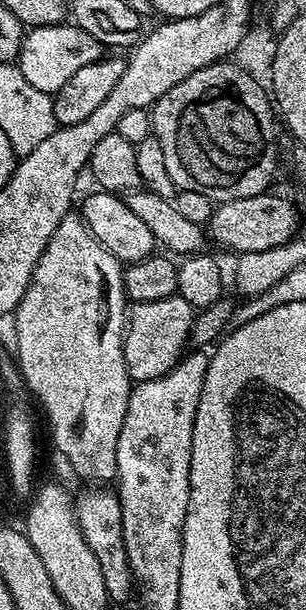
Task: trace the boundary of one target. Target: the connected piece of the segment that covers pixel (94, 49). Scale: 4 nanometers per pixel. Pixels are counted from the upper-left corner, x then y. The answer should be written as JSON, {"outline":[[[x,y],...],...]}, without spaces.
{"outline":[[[73,22],[32,27],[23,37],[17,65],[25,80],[47,94],[54,94],[68,82],[70,76],[88,64],[104,57],[105,48],[89,32]]]}

